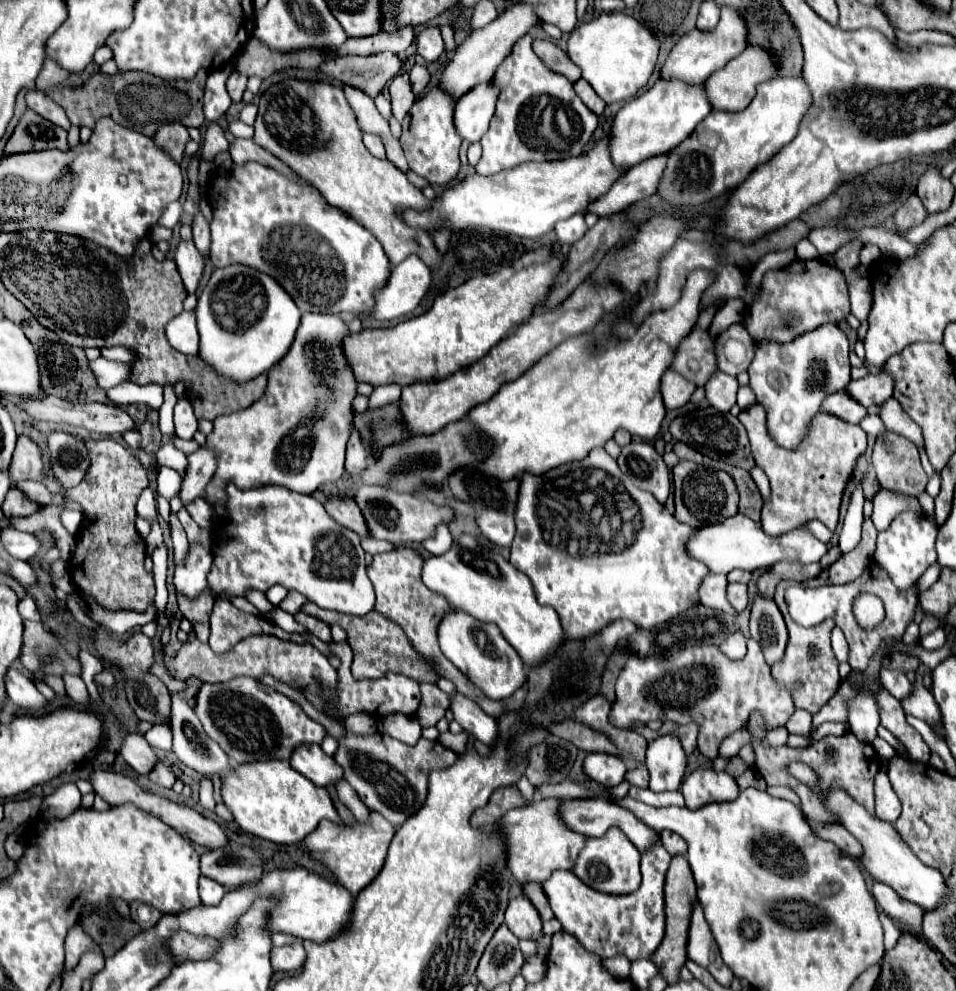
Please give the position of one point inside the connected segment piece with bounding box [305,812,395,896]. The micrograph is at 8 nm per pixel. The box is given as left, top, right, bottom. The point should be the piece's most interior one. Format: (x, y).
(354, 854)

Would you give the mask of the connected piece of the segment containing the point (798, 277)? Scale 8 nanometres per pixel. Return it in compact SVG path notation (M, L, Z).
M795 260L785 268L769 270L761 282L761 296L747 310L745 326L753 340L791 342L803 332L809 332L827 322L841 322L849 314L847 282L841 270L827 266L823 260Z

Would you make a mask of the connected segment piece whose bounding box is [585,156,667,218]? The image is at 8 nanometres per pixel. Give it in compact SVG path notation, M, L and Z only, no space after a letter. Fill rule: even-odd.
M655 156L641 162L641 166L633 166L631 170L627 170L607 190L607 194L603 194L603 198L597 198L597 202L589 202L585 214L597 214L599 218L603 218L625 210L629 204L653 196L665 168L665 160L667 156Z

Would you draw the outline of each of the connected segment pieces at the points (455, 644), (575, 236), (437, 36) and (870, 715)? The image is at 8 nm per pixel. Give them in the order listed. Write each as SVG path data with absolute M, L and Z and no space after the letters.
M453 610L445 614L439 624L439 646L445 658L453 662L485 696L493 700L505 700L513 696L515 690L525 686L525 666L495 624L485 624L461 610Z
M575 214L573 218L567 218L565 222L557 222L555 232L557 232L557 240L561 244L573 244L573 242L581 240L587 232L587 226L583 222L583 214Z
M427 26L417 38L417 52L425 58L425 62L435 62L443 52L443 38L437 26Z
M867 694L867 696L855 696L855 700L849 704L849 726L851 732L857 734L857 738L861 738L861 742L873 742L877 738L877 726L880 724L879 712L877 704L875 704L875 696Z

